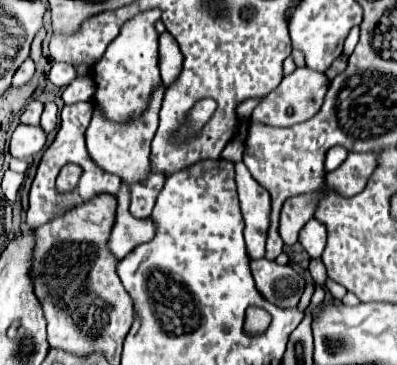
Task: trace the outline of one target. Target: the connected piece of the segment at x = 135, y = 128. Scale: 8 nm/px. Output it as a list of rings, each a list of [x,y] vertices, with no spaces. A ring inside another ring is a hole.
[[[160,87],[154,93],[154,99],[150,101],[150,107],[148,107],[148,111],[144,115],[140,115],[137,119],[126,123],[110,123],[98,109],[95,109],[91,122],[84,133],[84,137],[86,137],[86,149],[88,149],[90,157],[94,159],[94,163],[102,171],[114,173],[120,179],[128,181],[130,191],[132,191],[130,213],[136,219],[150,217],[152,207],[156,203],[156,197],[162,191],[166,179],[162,173],[152,173],[152,169],[150,169],[151,142],[158,128],[162,95],[164,95],[164,87]]]

